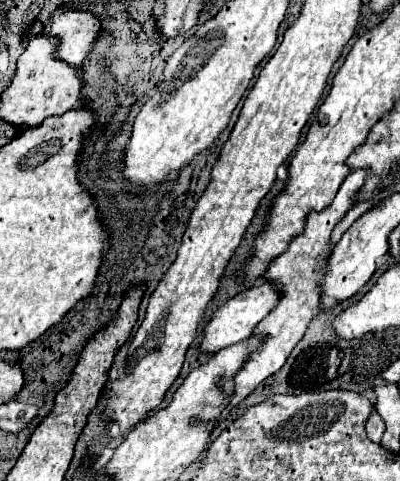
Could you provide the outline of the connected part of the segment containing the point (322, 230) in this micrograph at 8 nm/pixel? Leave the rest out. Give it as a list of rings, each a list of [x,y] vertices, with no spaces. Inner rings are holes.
[[[363,169],[349,173],[347,179],[343,181],[343,187],[339,187],[333,203],[323,213],[311,213],[307,217],[305,231],[291,241],[291,247],[287,249],[287,253],[283,253],[279,259],[273,259],[271,265],[267,267],[265,279],[279,291],[281,297],[279,297],[277,307],[255,327],[253,335],[259,337],[263,343],[261,343],[259,349],[255,349],[247,357],[247,361],[235,373],[235,377],[233,377],[233,397],[231,397],[229,405],[225,407],[225,411],[221,413],[221,417],[217,419],[215,425],[219,425],[221,421],[225,421],[225,417],[229,415],[229,411],[235,405],[239,405],[261,381],[265,381],[269,375],[273,375],[275,371],[279,371],[283,367],[283,363],[287,361],[287,355],[291,353],[291,349],[305,335],[309,321],[317,313],[319,287],[317,287],[315,281],[323,273],[323,267],[327,263],[327,255],[331,253],[331,249],[329,249],[329,235],[331,235],[333,227],[345,217],[345,213],[353,205],[353,199],[357,195],[359,187],[363,185],[365,177],[367,177],[367,171],[363,171]]]

